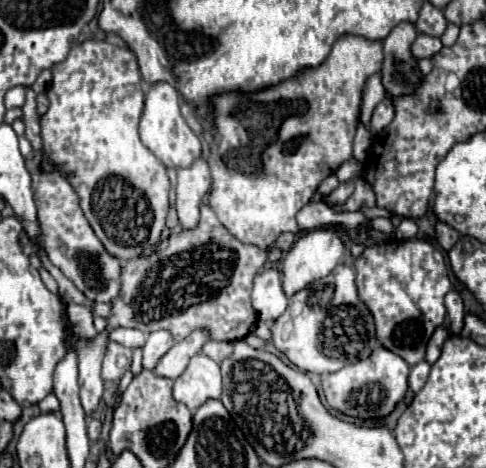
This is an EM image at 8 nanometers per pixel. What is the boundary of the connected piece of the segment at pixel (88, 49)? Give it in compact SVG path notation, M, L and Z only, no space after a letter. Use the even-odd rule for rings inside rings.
M84 40L70 48L66 60L52 66L52 82L48 88L50 106L40 118L42 146L46 156L72 174L70 184L80 196L80 206L102 240L106 250L120 258L130 260L142 252L152 252L168 214L170 182L162 162L140 142L138 122L144 108L144 90L138 74L134 52L118 48L106 40Z

